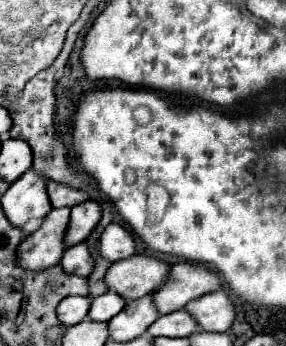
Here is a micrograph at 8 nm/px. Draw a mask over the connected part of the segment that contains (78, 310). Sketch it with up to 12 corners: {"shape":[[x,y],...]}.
{"shape":[[66,297],[56,307],[66,327],[84,321],[90,297]]}

